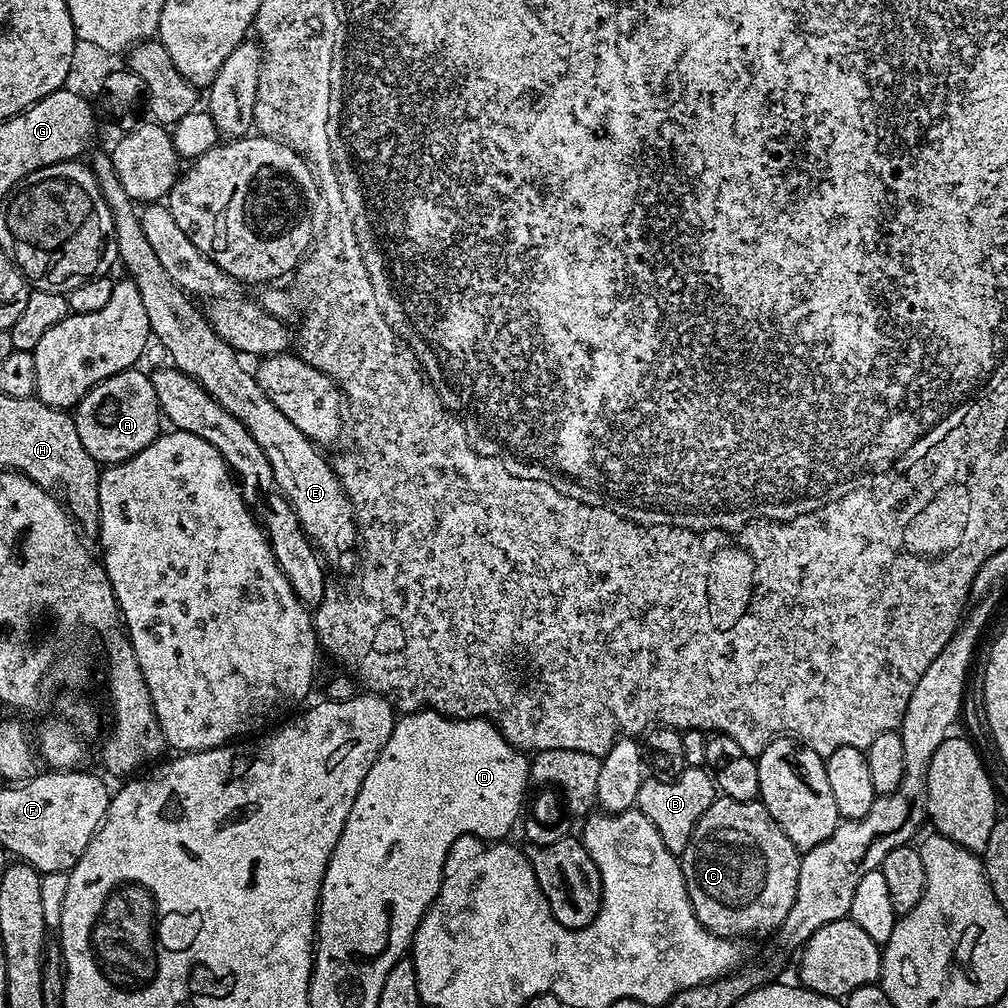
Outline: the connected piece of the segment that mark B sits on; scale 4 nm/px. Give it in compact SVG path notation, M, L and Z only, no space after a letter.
M685 767L684 772L673 780L645 778L642 786L638 786L635 807L643 816L650 818L654 830L658 830L658 834L662 836L666 850L677 854L682 854L686 850L698 818L702 818L702 814L706 814L706 810L718 798L713 777L703 767L700 768Z

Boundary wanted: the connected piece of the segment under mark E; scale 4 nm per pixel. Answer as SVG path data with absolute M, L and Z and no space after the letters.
M107 151L96 152L90 159L90 167L98 186L102 190L102 198L106 198L106 206L110 206L112 215L112 236L116 240L116 252L124 263L127 275L138 286L138 294L142 294L142 307L146 310L146 318L150 322L150 333L168 351L171 367L194 378L222 408L250 430L254 442L262 446L262 454L266 454L266 462L270 462L270 470L274 470L276 485L290 502L290 506L300 519L300 526L309 540L319 542L319 551L332 559L336 568L348 568L352 564L352 544L348 540L357 539L358 529L356 517L352 515L352 503L344 493L344 487L336 476L336 469L331 463L324 461L319 447L290 422L282 411L274 406L268 395L260 387L255 375L243 368L239 353L219 338L212 329L208 317L199 307L195 308L193 297L177 286L174 278L166 274L166 266L154 254L154 246L146 238L146 230L140 225L140 212L137 201L126 194L126 186L118 182L118 174L114 170L114 162Z

